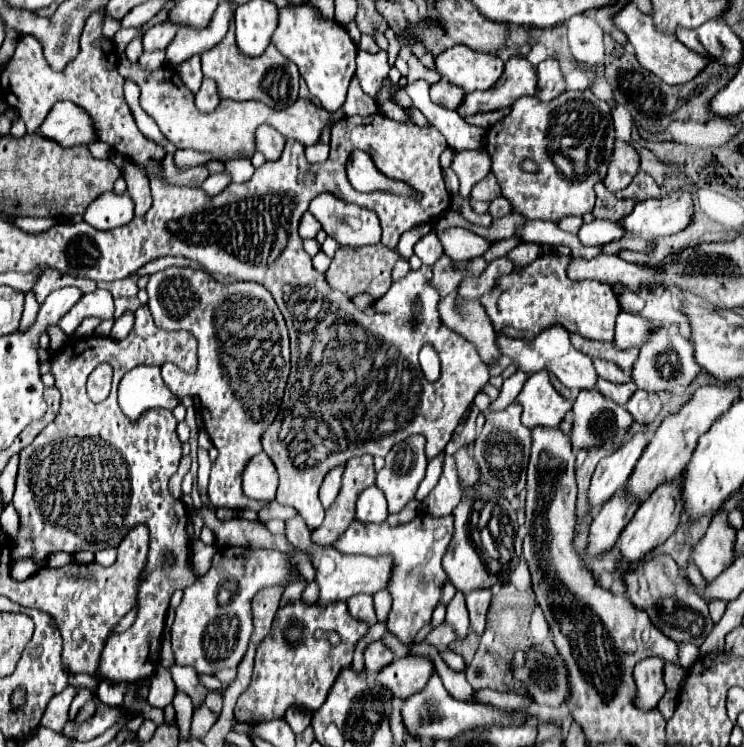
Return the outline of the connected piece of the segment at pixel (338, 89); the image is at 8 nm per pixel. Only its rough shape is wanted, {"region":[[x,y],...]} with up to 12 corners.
{"region":[[309,2],[279,8],[271,44],[325,110],[345,104],[357,46]]}

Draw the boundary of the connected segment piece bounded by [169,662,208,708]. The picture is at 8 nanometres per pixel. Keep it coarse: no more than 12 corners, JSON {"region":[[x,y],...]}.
{"region":[[169,666],[177,688],[194,708],[205,702],[208,690],[199,684],[194,668]]}

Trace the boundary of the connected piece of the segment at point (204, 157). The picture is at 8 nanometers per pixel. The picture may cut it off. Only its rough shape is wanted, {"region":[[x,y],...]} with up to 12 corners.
{"region":[[177,150],[177,168],[189,168],[193,164],[205,164],[217,160],[197,150]]}

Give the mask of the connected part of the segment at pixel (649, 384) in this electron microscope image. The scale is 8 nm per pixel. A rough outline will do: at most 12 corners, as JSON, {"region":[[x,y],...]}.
{"region":[[677,324],[641,346],[635,384],[647,392],[689,386],[703,368]]}

